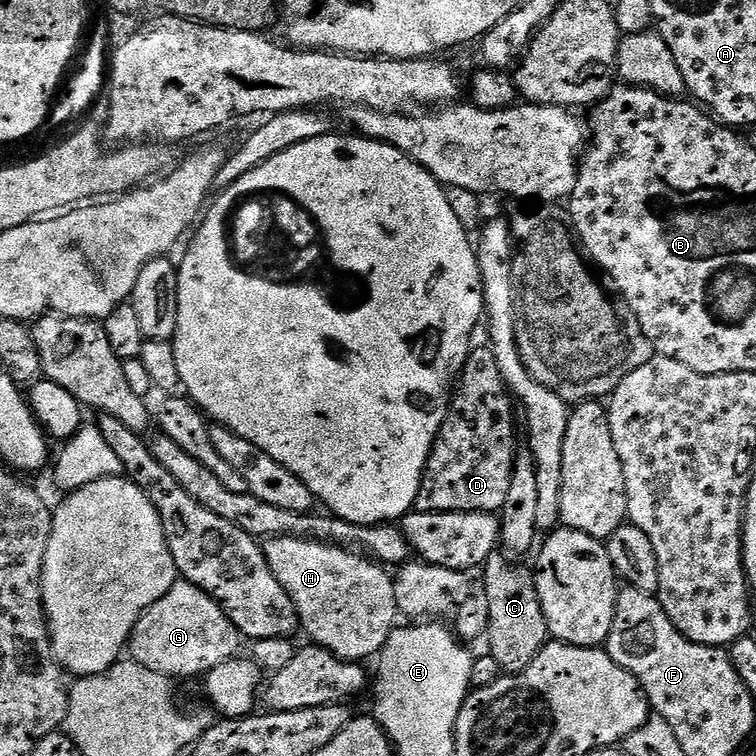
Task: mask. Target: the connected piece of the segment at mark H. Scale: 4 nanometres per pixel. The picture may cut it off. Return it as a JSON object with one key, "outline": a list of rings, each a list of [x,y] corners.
{"outline":[[[297,534],[281,536],[275,542],[263,545],[265,557],[275,578],[285,588],[302,617],[302,628],[313,636],[315,643],[329,648],[344,660],[363,661],[364,657],[375,657],[397,627],[398,611],[395,604],[393,577],[385,565],[356,552],[347,552],[344,546],[329,546],[320,538],[305,538]]]}

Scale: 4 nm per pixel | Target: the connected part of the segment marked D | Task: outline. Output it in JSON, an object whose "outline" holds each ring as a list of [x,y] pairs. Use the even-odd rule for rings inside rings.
{"outline":[[[473,347],[464,363],[464,370],[458,380],[451,404],[448,405],[448,417],[440,427],[428,464],[424,468],[424,477],[416,495],[414,505],[417,512],[495,512],[499,513],[507,500],[512,468],[515,466],[518,446],[516,446],[516,424],[512,421],[514,400],[510,390],[504,385],[498,362],[491,347]]]}

